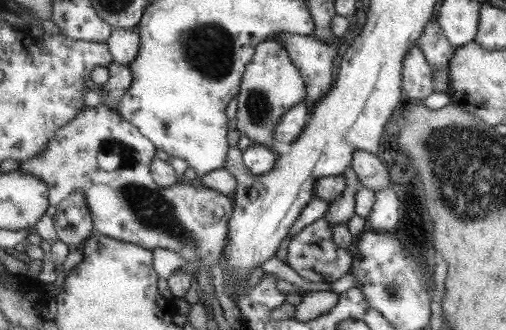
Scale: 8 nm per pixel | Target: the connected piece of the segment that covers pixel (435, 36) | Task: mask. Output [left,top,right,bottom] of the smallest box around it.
[416,21,456,70]

